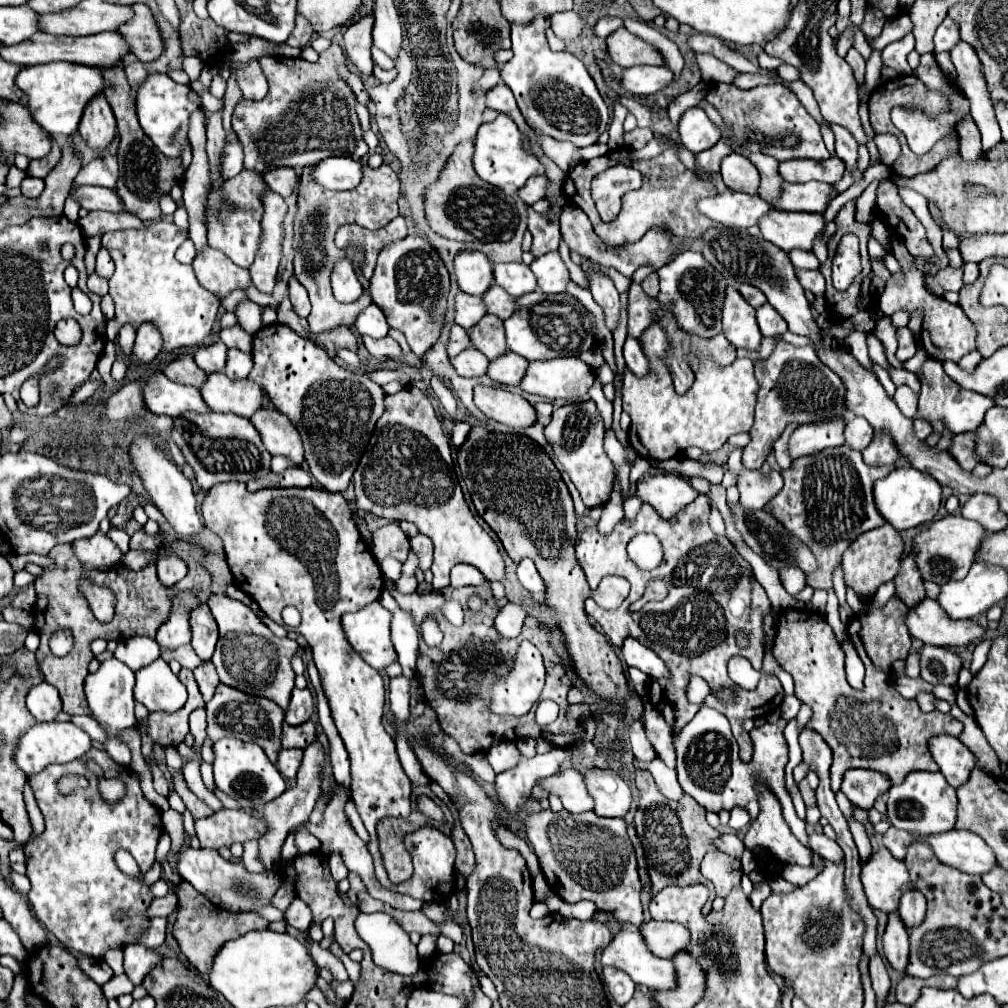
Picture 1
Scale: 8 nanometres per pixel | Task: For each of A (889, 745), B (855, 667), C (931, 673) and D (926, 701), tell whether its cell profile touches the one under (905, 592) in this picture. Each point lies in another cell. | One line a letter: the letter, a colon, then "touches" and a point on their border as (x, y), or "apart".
A: touches (901, 600)
B: apart
C: apart
D: apart

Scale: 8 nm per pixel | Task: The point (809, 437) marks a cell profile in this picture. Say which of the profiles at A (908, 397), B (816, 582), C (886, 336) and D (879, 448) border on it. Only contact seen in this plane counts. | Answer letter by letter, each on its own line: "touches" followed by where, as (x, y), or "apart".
A: apart
B: touches (819, 451)
C: apart
D: apart

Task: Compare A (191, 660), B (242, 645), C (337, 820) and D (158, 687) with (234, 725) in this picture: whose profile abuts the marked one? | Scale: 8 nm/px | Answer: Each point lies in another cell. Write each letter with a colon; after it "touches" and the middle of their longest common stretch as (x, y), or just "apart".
A: apart
B: touches (253, 695)
C: apart
D: apart

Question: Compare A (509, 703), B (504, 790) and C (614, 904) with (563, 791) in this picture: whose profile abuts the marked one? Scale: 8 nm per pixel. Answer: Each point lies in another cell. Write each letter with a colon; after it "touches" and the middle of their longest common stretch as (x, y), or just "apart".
A: apart
B: touches (547, 776)
C: touches (577, 812)

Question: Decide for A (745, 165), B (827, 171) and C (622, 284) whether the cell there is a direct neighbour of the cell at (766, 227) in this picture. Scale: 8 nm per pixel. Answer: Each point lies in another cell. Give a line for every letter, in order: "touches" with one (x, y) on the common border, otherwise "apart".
A: apart
B: apart
C: apart

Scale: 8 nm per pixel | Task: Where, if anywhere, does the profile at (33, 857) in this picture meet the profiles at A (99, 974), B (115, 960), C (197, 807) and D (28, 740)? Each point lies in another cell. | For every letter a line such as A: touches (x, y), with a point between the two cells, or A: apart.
A: touches (90, 956)
B: touches (112, 947)
C: apart
D: touches (59, 763)

